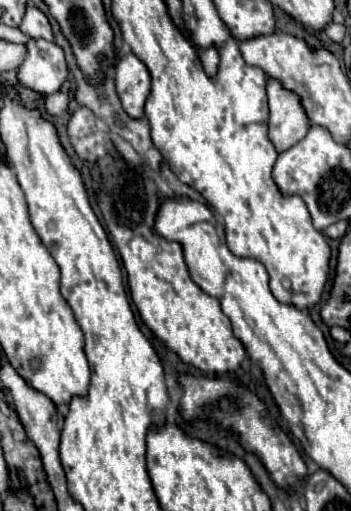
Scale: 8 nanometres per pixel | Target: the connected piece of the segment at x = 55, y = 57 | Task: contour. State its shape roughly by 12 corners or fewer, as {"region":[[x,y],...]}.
{"region":[[29,40],[19,82],[45,96],[69,76],[55,42]]}

